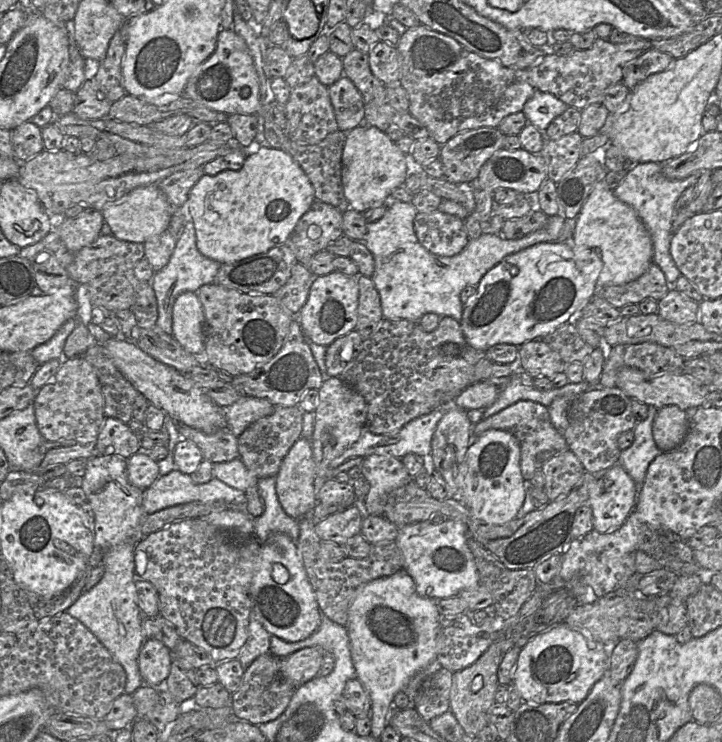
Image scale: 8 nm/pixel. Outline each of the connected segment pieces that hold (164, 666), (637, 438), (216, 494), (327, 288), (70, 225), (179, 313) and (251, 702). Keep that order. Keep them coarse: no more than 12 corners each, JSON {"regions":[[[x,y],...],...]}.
{"regions":[[[145,639],[138,656],[140,674],[157,691],[165,680],[172,651]],[[657,408],[634,427],[634,441],[618,464],[643,484],[650,463],[662,452],[652,424]],[[173,469],[144,490],[150,515],[194,501],[245,503],[245,494],[216,478],[196,484]],[[315,277],[298,322],[329,346],[355,330],[358,278]],[[101,211],[74,218],[53,216],[52,230],[70,252],[101,235]],[[195,292],[181,293],[172,335],[204,356],[204,311]],[[267,653],[244,670],[234,715],[253,725],[278,718],[296,688]]]}

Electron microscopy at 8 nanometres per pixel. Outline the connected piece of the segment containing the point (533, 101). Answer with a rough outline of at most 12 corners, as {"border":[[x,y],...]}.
{"border":[[535,90],[522,112],[528,123],[545,130],[569,106]]}

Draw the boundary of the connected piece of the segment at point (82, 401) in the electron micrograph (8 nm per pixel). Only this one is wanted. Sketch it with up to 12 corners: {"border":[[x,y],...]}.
{"border":[[83,356],[36,392],[44,440],[96,441],[104,397]]}

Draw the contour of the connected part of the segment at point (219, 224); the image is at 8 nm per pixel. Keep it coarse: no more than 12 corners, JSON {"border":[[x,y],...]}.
{"border":[[261,146],[188,195],[197,249],[221,264],[288,240],[315,199]]}

